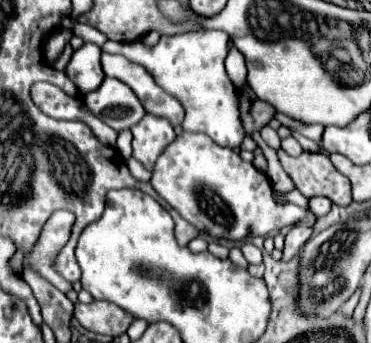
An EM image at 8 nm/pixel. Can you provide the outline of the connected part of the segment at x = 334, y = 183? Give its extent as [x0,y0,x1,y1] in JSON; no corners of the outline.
[278,149,350,205]

